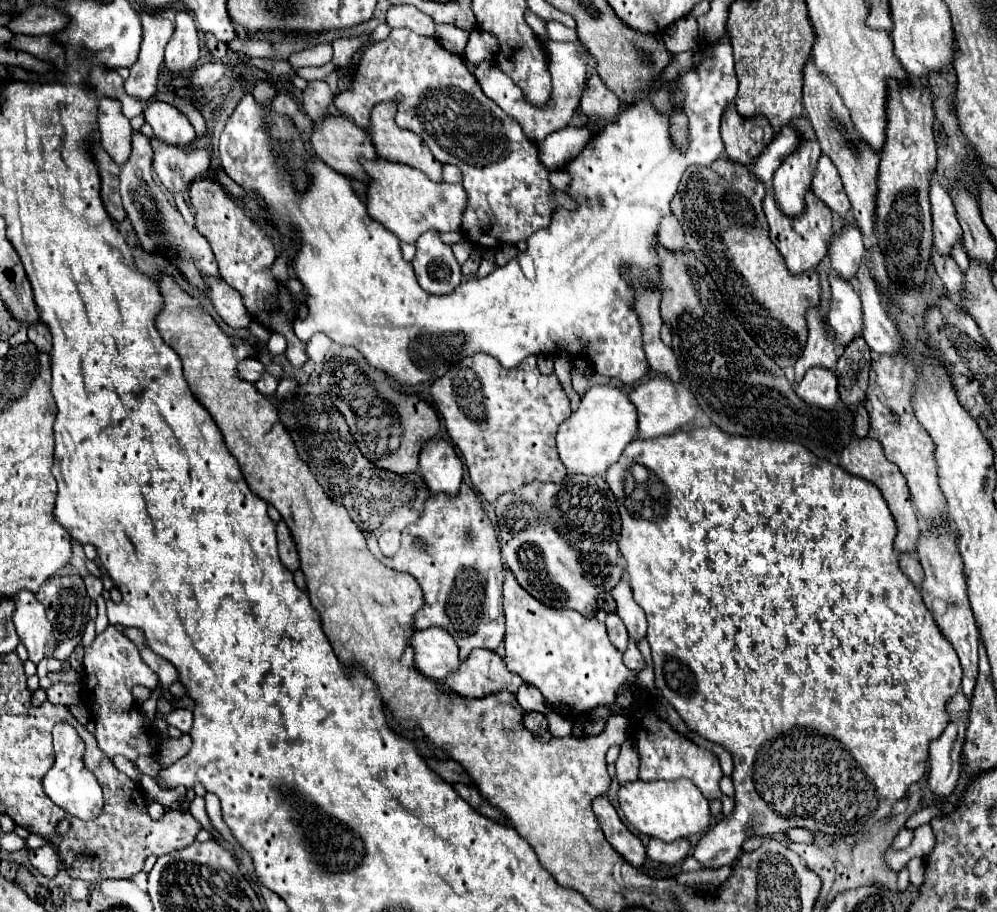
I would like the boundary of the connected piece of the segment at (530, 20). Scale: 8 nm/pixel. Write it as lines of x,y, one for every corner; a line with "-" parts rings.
530,9
526,11
526,23
532,27
532,31
536,33
536,37
540,37
542,41
548,41
548,37
546,37
546,33
544,33
544,27
546,27
546,21
542,19
542,17
538,17
538,15
534,15

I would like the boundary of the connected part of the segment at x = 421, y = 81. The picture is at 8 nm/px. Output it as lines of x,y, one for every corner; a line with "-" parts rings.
394,29
388,41
366,47
362,63
354,71
350,89
340,93
334,99
334,105
342,117
352,119
358,127
366,129
370,123
372,107
380,101
396,101
396,95
404,97
404,101
398,103
398,127
422,135
432,155
440,163
452,163
462,171
462,187
468,191
468,207
464,209
462,231
472,245
516,245
518,241
526,241
534,231
546,227
552,219
552,211
576,209
576,201
570,195
564,195
550,185
550,171
540,163
538,147
524,135
520,123
516,123
516,119
504,113
492,99
482,93
476,77
468,71
462,57
446,51
434,37
422,37
410,29

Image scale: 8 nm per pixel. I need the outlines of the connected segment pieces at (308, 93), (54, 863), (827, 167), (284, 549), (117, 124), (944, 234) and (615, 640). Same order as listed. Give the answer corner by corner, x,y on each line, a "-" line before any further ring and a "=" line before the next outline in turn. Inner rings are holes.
310,81
308,87
302,91
302,109
312,121
320,121
328,115
328,107
334,95
326,81
=
52,845
38,847
38,849
28,851
28,859
30,859
32,867
36,867
44,877
50,877
52,879
58,873
60,861
58,861
58,853
54,851
=
820,155
816,163
816,171
812,177
812,191
820,201
824,201
840,217
846,217
846,213
850,213
848,195
842,187
838,169
828,159
828,155
=
284,521
276,523
276,535
278,535
278,553
280,553
280,561
284,563
286,569
290,569
292,573
300,567
300,559
298,559
298,551
296,545
288,533
288,527
=
102,97
98,103
98,129
100,129
100,143
104,151
118,163
126,163
130,157
130,139
132,127
130,121
124,119
120,113
120,103
108,97
=
936,181
930,183
930,211
932,211
932,231
934,231
934,247
942,255
950,255
950,247
954,243
960,245
962,227
956,219
954,203
948,191
=
610,613
606,617
606,629
608,629
608,637
610,637
612,645
624,653
624,649
628,645
628,635
626,635
626,629
624,629
624,625
616,613

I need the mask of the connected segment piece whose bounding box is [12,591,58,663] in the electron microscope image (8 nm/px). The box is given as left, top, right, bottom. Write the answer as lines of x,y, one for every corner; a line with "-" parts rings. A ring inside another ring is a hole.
20,591
14,597
14,615
12,615
18,639
28,649
28,659
32,663
40,663
42,657
46,657
44,647
46,641
58,641
52,633
52,625
46,619
44,607
40,601
36,601
34,593

